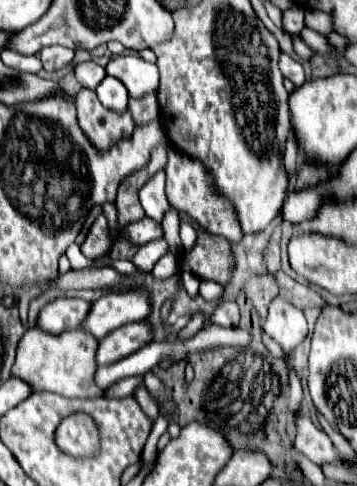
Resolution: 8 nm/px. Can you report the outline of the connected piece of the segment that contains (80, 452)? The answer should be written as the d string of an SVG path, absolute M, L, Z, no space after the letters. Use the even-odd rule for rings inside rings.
M75 412L57 426L55 442L69 456L97 456L101 434L97 422L89 414Z

